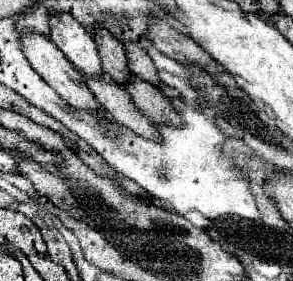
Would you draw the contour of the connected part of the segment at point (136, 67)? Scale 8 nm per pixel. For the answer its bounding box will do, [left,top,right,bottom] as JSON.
[124,42,164,88]

